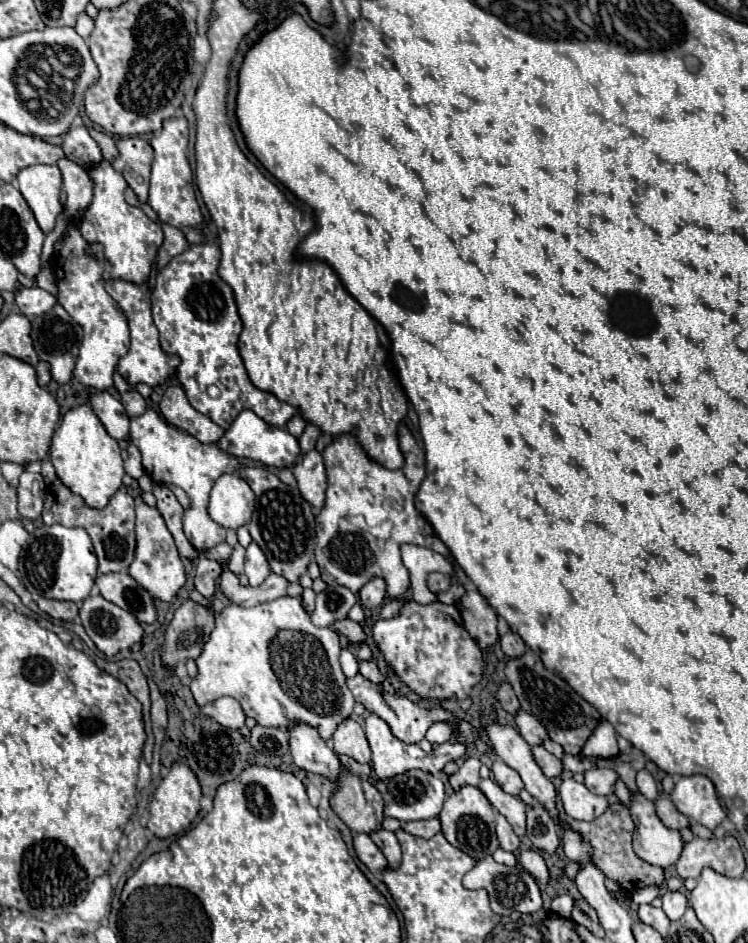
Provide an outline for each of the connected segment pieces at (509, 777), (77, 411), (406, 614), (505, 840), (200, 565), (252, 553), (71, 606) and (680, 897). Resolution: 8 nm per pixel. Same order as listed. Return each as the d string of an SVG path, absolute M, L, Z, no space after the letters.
M495 760L493 766L491 766L491 772L495 776L495 782L507 792L507 794L513 794L517 796L521 790L523 790L523 782L521 782L521 776L517 770L513 770L511 766L507 766L503 760Z
M91 404L75 406L63 416L61 426L57 426L53 434L49 454L61 482L77 492L91 508L103 508L109 502L109 496L113 496L123 484L125 470L121 448L117 440L107 434Z
M409 600L399 616L379 620L373 626L373 638L383 660L391 664L399 678L423 698L445 700L455 696L463 700L483 676L483 654L467 634L459 610L455 606L451 608L441 602L421 606Z
M497 814L495 816L495 824L497 824L497 838L499 838L499 846L501 848L505 848L505 850L509 850L509 852L515 852L517 848L519 848L519 838L515 836L515 832L513 832L513 828L509 828L509 822L505 820L505 816L501 816L501 814Z
M199 558L195 566L195 588L205 596L211 598L215 594L215 584L221 574L221 566L215 560Z
M251 542L245 552L245 576L249 578L251 586L261 586L263 580L269 576L269 562L257 542Z
M41 598L37 602L37 606L47 612L49 616L57 618L57 620L65 620L71 622L77 618L77 604L75 602L61 602L61 600L49 600L49 598Z
M665 892L663 894L663 912L671 922L679 920L687 908L687 898L683 892Z

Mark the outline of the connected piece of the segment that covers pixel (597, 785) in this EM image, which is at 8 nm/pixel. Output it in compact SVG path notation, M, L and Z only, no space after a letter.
M591 768L585 772L585 786L599 796L611 794L615 780L617 774L611 768Z

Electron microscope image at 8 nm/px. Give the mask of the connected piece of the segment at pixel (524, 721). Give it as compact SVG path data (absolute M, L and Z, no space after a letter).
M519 710L519 712L515 714L515 724L517 724L521 736L525 738L525 742L531 744L531 746L533 746L533 744L541 744L541 742L547 738L545 726L543 726L537 718L533 718L531 714L527 714L527 712L523 712L523 710Z

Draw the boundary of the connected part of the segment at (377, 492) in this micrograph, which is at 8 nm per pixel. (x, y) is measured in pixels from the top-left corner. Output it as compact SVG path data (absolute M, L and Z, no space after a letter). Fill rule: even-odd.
M405 422L399 424L397 438L399 450L405 458L405 464L397 470L387 470L379 462L369 458L369 454L361 448L355 436L349 434L337 436L335 442L323 450L329 486L325 492L325 506L321 508L315 526L315 558L319 562L321 578L325 580L325 584L341 584L353 594L357 594L373 576L381 576L387 582L387 594L391 598L401 598L409 588L409 570L401 562L401 544L425 546L451 560L447 546L439 540L425 516L421 516L421 512L415 508L415 494L425 478L425 454L417 446ZM363 504L377 504L377 516L381 516L379 504L395 504L395 520L393 516L385 514L391 522L379 524L389 530L383 530L375 536L351 524L349 516L363 514Z

